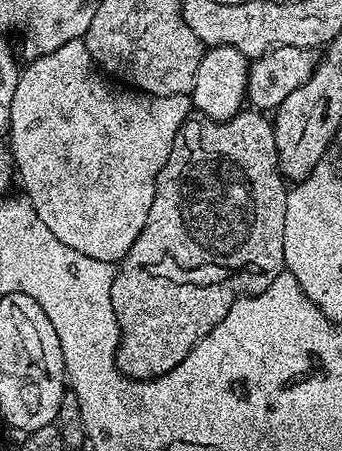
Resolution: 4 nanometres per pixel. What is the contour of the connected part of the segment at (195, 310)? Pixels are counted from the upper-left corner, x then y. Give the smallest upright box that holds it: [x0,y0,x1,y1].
[111,107,287,381]

